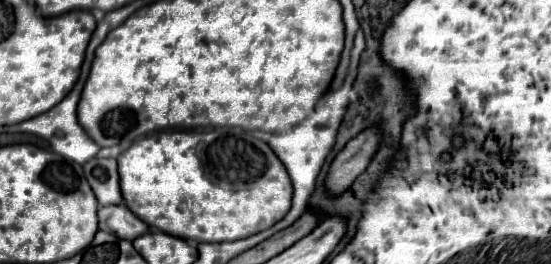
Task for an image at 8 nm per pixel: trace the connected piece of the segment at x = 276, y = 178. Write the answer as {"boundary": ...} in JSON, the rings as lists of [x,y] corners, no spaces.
{"boundary":[[[238,127],[212,131],[158,131],[138,139],[118,157],[120,189],[124,203],[144,223],[190,243],[236,241],[282,219],[292,205],[292,185],[286,167],[268,143]]]}

